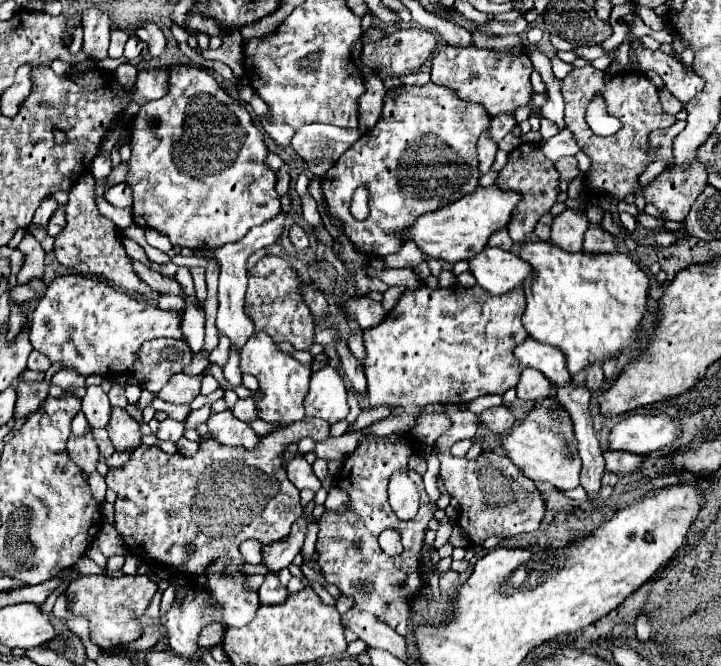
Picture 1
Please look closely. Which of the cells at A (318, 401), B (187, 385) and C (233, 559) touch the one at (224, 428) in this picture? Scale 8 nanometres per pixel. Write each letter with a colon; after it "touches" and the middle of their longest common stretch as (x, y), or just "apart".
A: apart
B: apart
C: touches (233, 445)

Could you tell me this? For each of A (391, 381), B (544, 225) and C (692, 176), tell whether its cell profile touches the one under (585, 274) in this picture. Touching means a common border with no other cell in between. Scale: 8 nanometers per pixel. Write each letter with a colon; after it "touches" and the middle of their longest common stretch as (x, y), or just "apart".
A: touches (524, 327)
B: touches (541, 239)
C: apart

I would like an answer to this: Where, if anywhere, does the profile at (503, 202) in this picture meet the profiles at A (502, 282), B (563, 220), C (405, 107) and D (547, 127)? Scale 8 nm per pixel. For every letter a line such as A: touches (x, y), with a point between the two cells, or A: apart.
A: touches (476, 254)
B: apart
C: touches (431, 211)
D: apart

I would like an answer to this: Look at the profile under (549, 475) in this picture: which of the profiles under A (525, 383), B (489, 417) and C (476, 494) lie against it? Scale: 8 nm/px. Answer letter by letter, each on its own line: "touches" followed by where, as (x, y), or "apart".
A: touches (546, 397)
B: touches (510, 428)
C: touches (519, 469)

